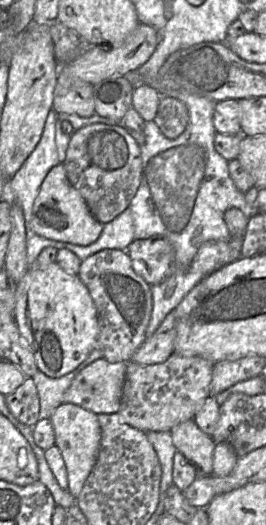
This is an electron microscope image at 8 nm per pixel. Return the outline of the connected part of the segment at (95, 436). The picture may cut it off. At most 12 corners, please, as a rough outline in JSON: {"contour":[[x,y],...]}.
{"contour":[[62,403],[50,417],[77,498],[96,463],[95,413]]}

